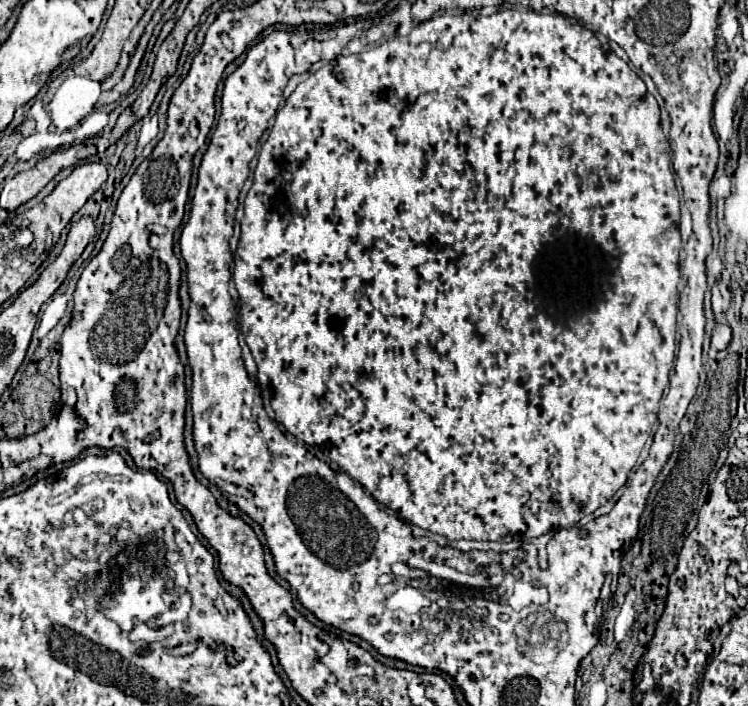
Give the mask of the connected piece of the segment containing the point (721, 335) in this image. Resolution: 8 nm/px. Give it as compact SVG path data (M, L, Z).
M719 323L711 335L711 347L725 349L729 345L729 341L731 341L731 329L725 323Z

